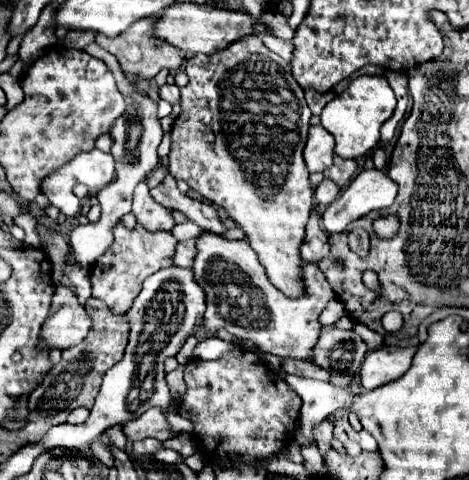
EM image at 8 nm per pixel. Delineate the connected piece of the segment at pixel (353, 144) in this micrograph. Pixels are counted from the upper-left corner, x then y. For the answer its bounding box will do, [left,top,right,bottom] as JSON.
[321,76,395,158]

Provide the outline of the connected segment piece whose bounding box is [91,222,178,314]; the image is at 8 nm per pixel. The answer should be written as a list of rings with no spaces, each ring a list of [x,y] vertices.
[[[121,222],[115,226],[115,244],[95,262],[91,270],[93,296],[101,298],[115,314],[127,312],[131,308],[131,300],[141,292],[141,284],[147,276],[161,268],[173,266],[173,256],[178,241],[170,231],[147,232],[139,224],[135,230],[127,230]]]

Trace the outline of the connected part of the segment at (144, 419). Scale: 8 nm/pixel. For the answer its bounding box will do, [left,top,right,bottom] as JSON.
[123,408,175,442]

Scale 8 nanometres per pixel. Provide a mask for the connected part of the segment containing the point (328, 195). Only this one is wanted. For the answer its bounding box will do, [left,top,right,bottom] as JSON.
[315,178,341,206]

